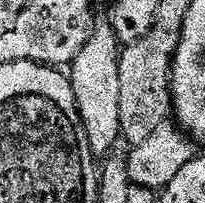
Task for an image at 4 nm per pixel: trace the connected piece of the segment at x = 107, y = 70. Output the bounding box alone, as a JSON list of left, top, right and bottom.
[70,23,122,158]

